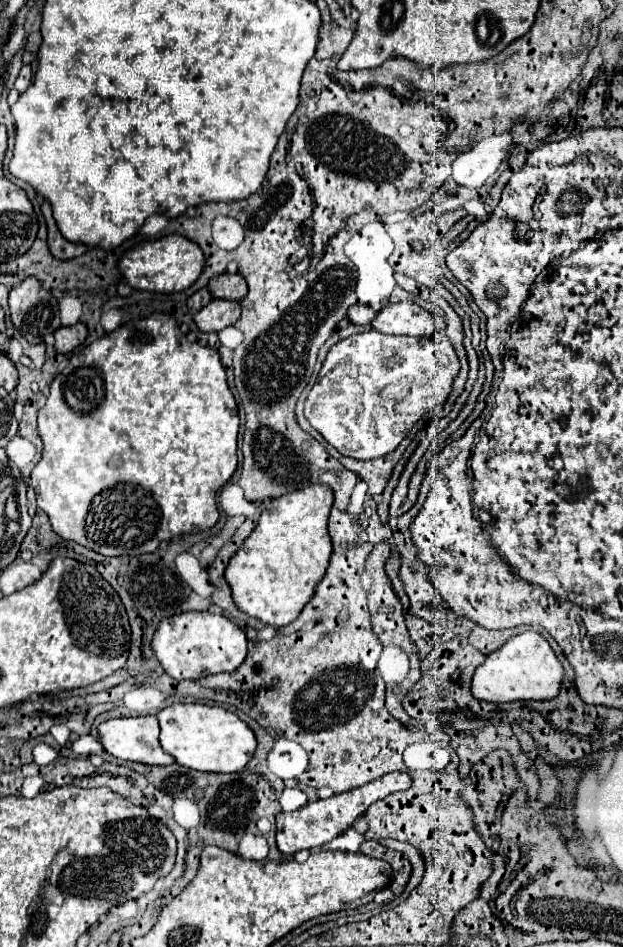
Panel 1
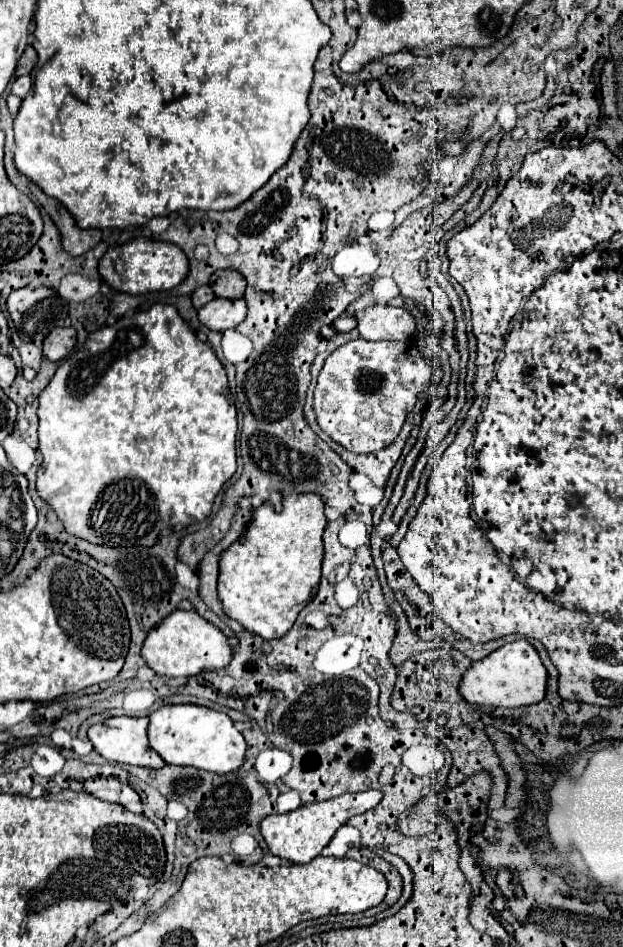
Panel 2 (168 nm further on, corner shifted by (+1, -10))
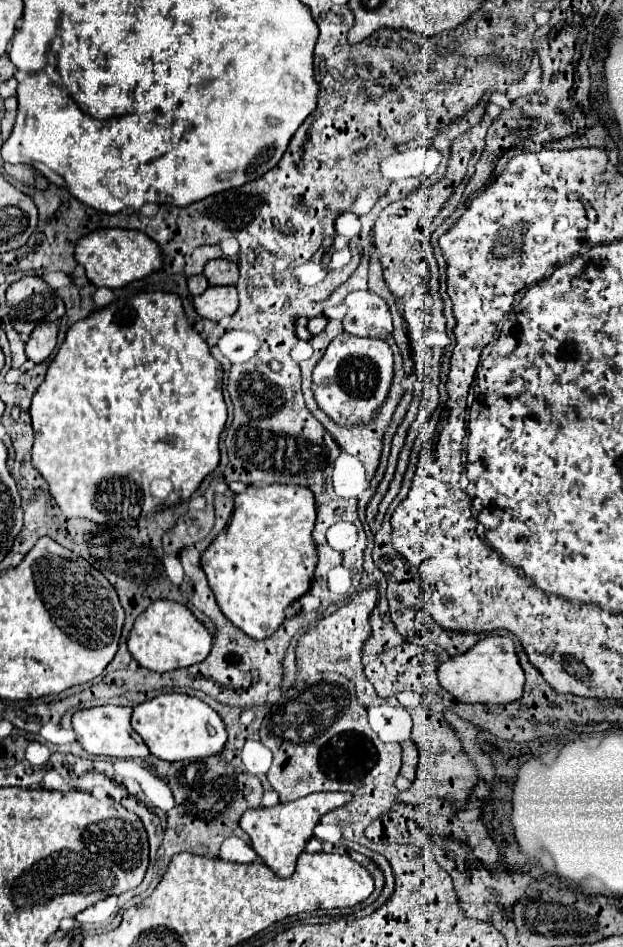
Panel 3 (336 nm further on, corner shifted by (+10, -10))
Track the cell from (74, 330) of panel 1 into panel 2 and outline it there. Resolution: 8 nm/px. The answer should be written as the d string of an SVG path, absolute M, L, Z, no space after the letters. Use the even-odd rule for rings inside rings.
M63 327L57 331L51 331L51 335L43 343L43 353L49 361L61 361L67 359L77 343L77 331L73 327Z

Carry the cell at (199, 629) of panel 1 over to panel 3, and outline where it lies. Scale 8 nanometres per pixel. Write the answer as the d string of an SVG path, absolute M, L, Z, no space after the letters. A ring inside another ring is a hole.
M170 599L154 601L136 621L128 635L128 651L138 661L140 667L150 671L172 671L180 667L190 667L208 657L212 647L212 635L208 629L190 613L182 603Z

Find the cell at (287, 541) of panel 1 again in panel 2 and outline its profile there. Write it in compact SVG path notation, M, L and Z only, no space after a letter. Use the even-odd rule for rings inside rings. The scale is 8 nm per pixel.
M317 493L287 495L277 511L271 503L263 503L253 509L253 519L247 525L243 537L231 545L219 559L219 599L223 611L249 631L263 639L283 637L295 623L297 613L315 597L323 563L323 531L327 525L323 513L323 501Z

